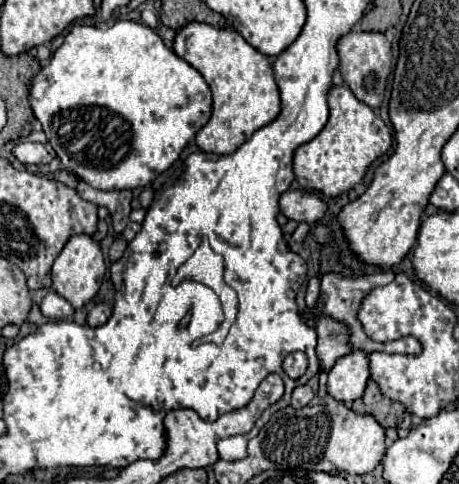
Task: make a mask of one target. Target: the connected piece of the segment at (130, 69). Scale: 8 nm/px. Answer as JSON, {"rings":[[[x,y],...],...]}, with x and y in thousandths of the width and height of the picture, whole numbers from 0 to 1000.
{"rings":[[[290,41],[224,62],[163,50],[111,128],[72,163],[63,211],[142,351],[211,393],[320,384],[390,326],[407,293],[460,244],[460,186],[442,157],[368,103],[320,50]]]}

